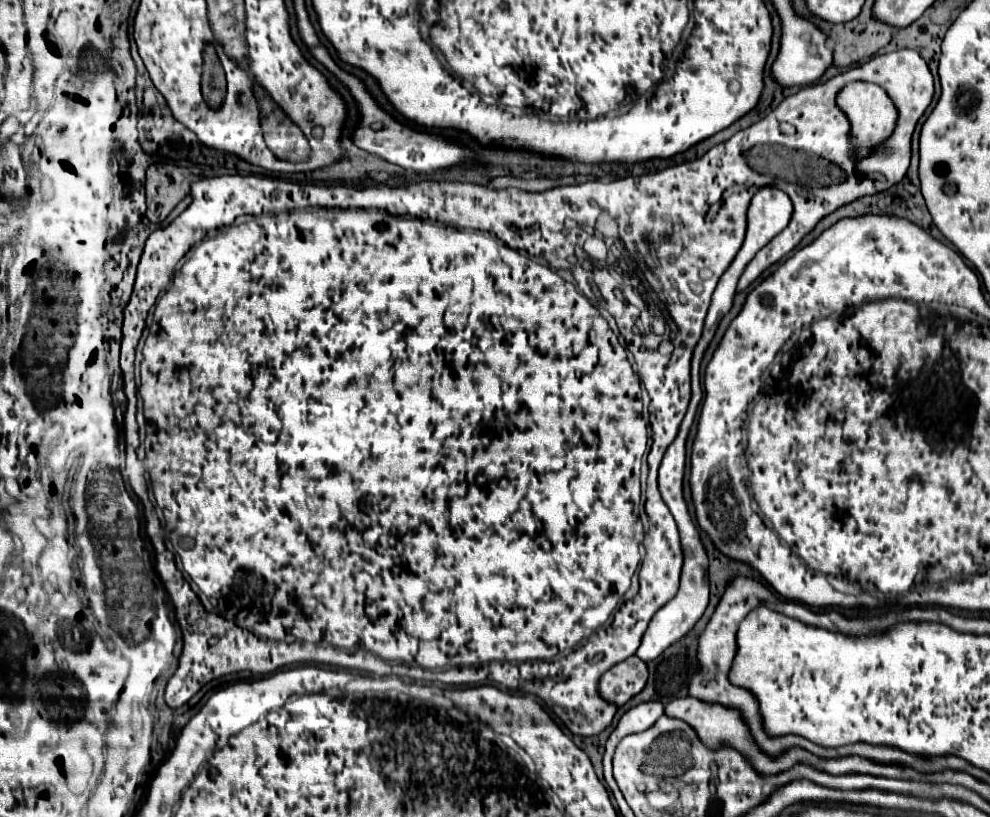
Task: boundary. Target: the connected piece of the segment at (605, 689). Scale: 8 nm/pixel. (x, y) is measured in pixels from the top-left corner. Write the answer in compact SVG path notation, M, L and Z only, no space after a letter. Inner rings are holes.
M630 656L630 660L622 660L600 678L600 692L602 696L606 696L606 700L612 700L618 706L622 706L632 696L642 692L646 680L646 662L642 662L638 656Z

